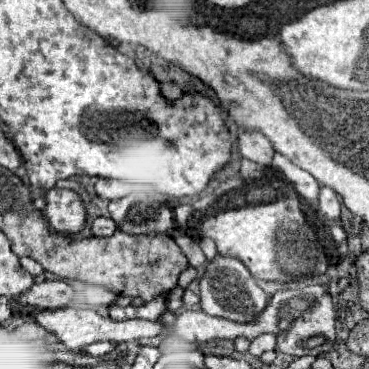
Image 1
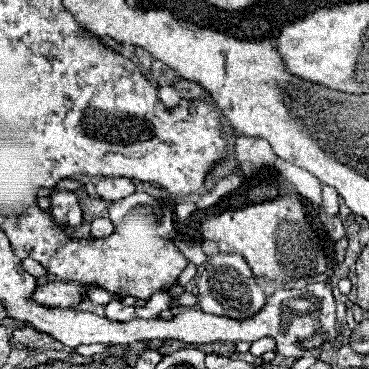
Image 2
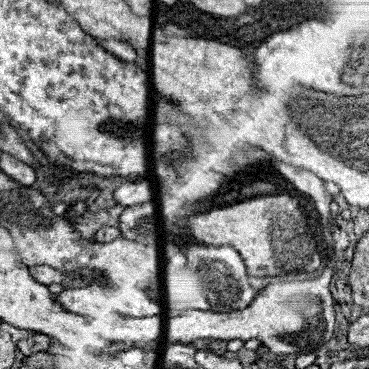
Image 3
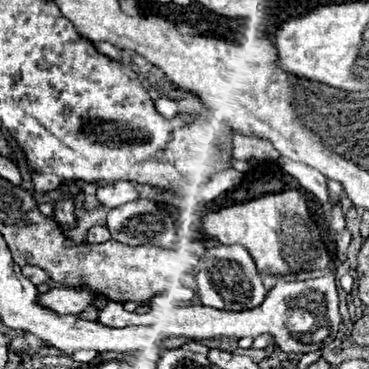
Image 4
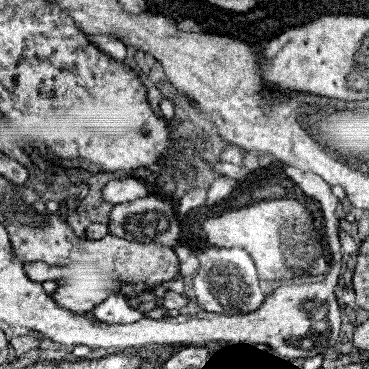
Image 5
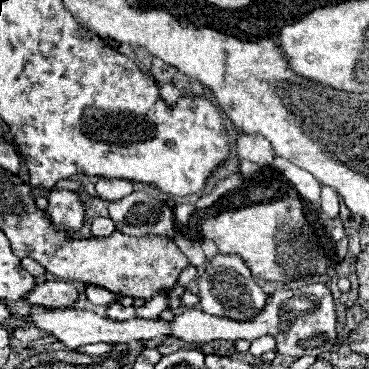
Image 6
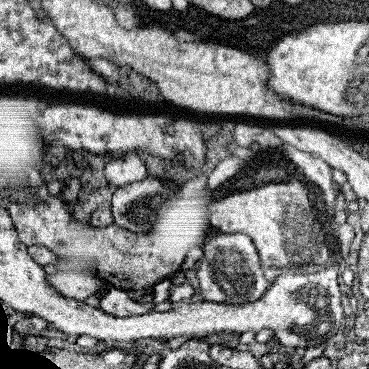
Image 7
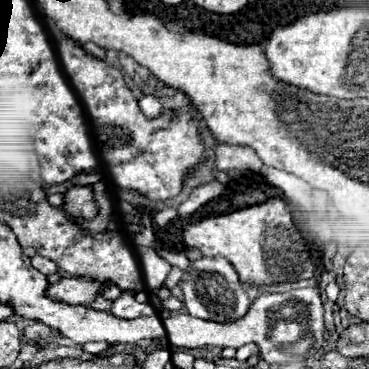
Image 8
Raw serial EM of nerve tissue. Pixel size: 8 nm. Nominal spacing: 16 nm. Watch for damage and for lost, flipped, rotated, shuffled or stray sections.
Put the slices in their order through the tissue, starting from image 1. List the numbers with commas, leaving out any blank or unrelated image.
1, 6, 2, 8, 4, 7, 3, 5

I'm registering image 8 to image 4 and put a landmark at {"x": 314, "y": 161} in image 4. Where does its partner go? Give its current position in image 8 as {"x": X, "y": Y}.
{"x": 300, "y": 171}

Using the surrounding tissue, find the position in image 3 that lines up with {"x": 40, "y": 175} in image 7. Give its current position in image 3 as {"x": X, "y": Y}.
{"x": 43, "y": 197}

